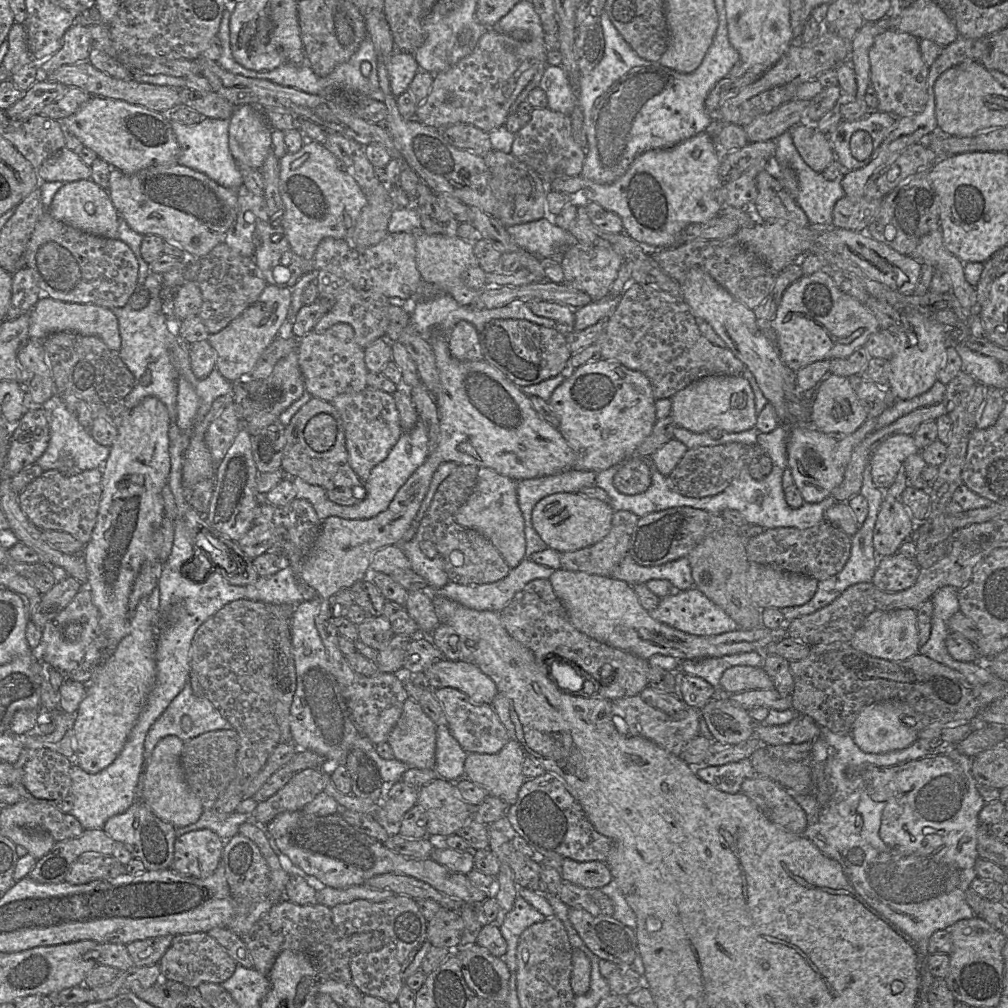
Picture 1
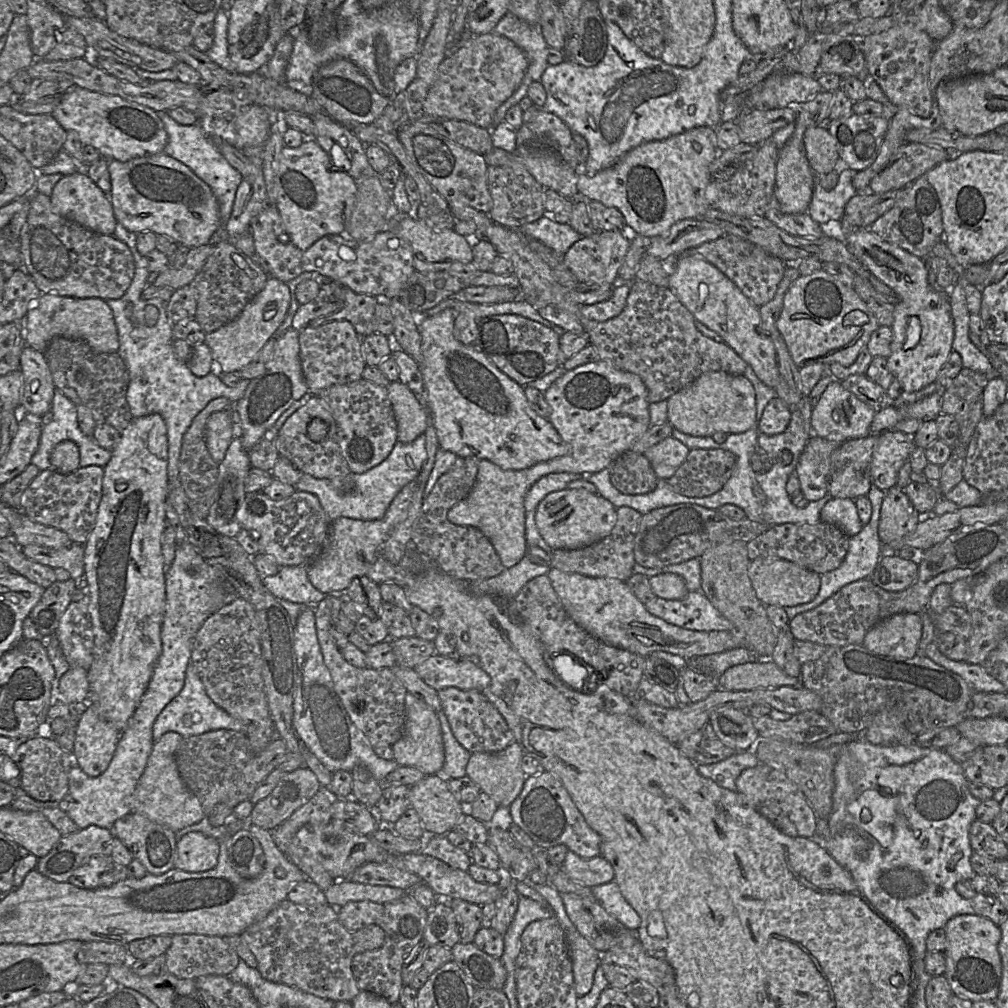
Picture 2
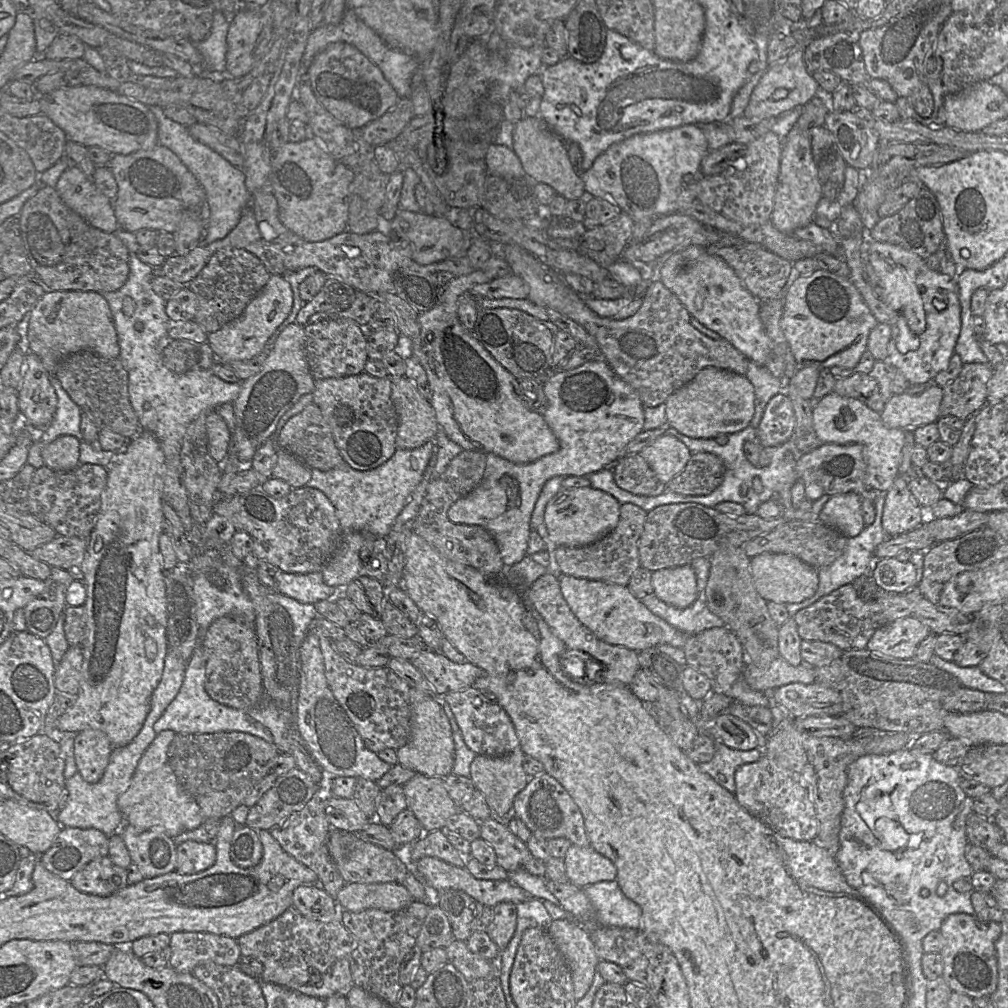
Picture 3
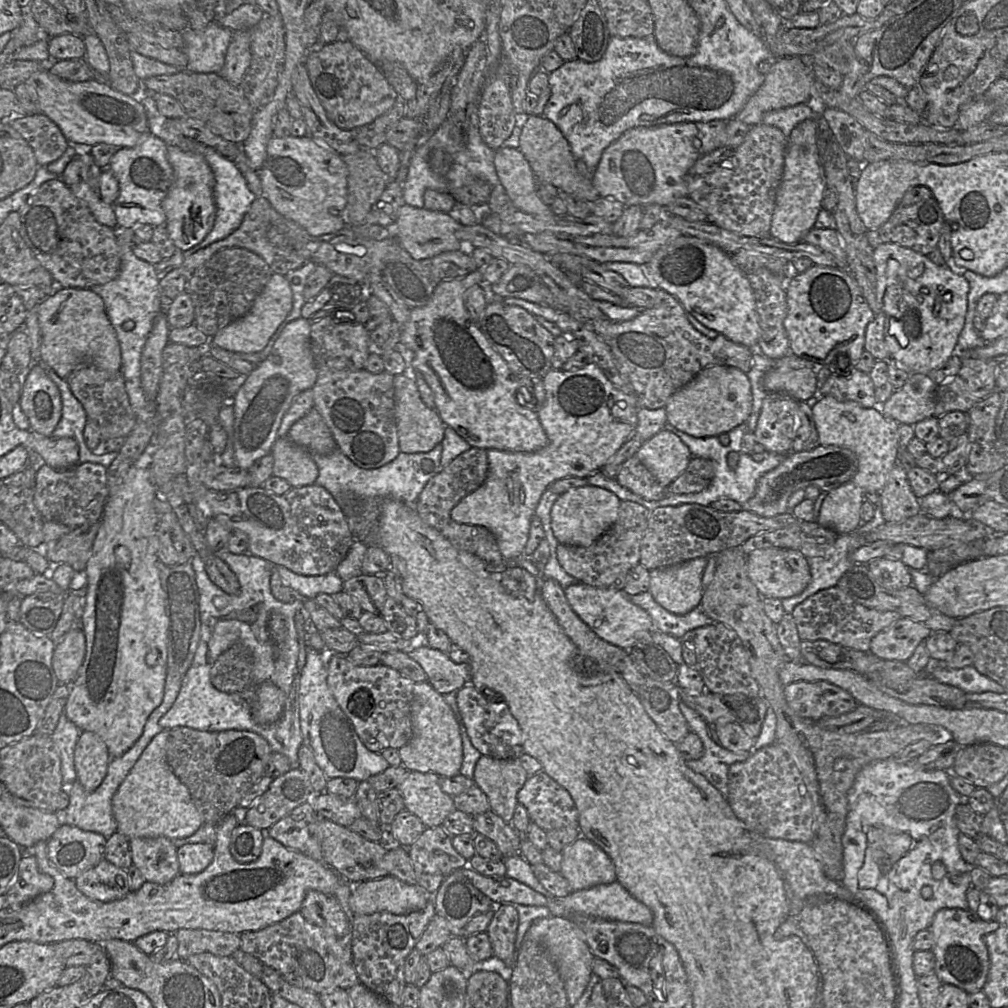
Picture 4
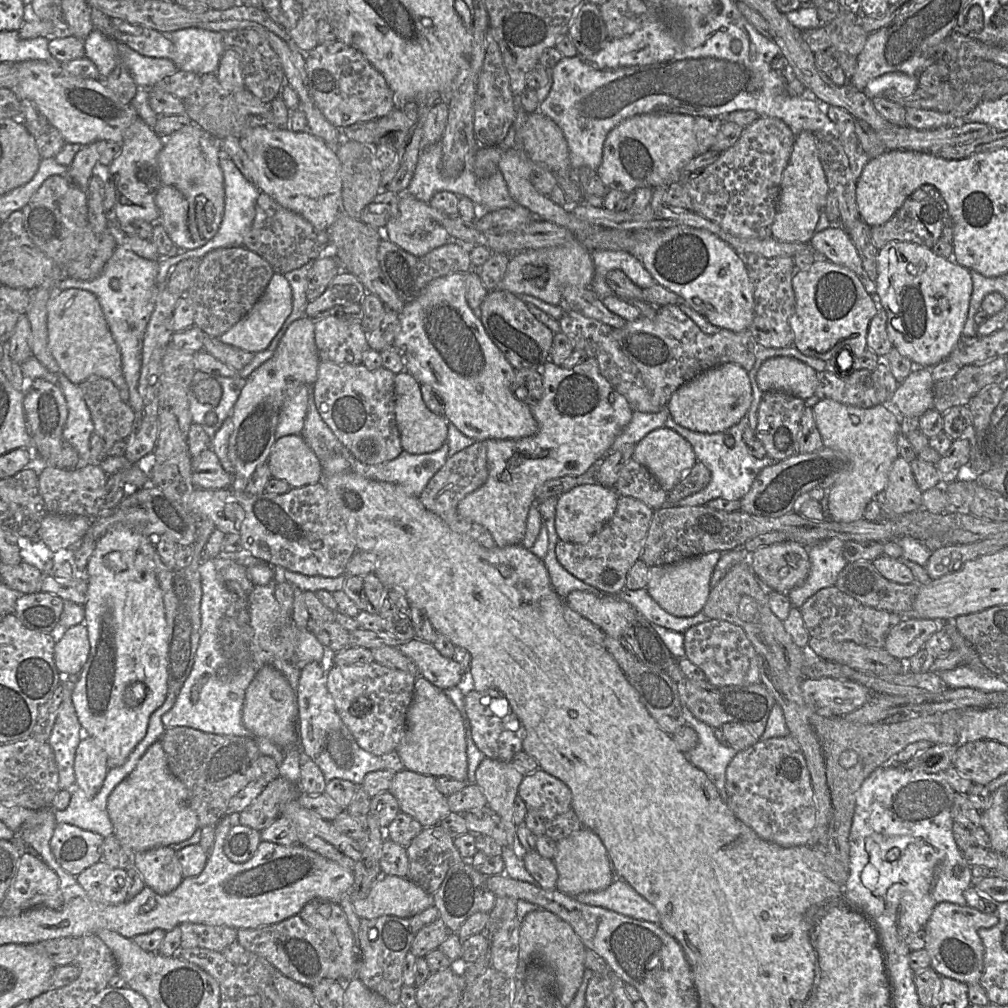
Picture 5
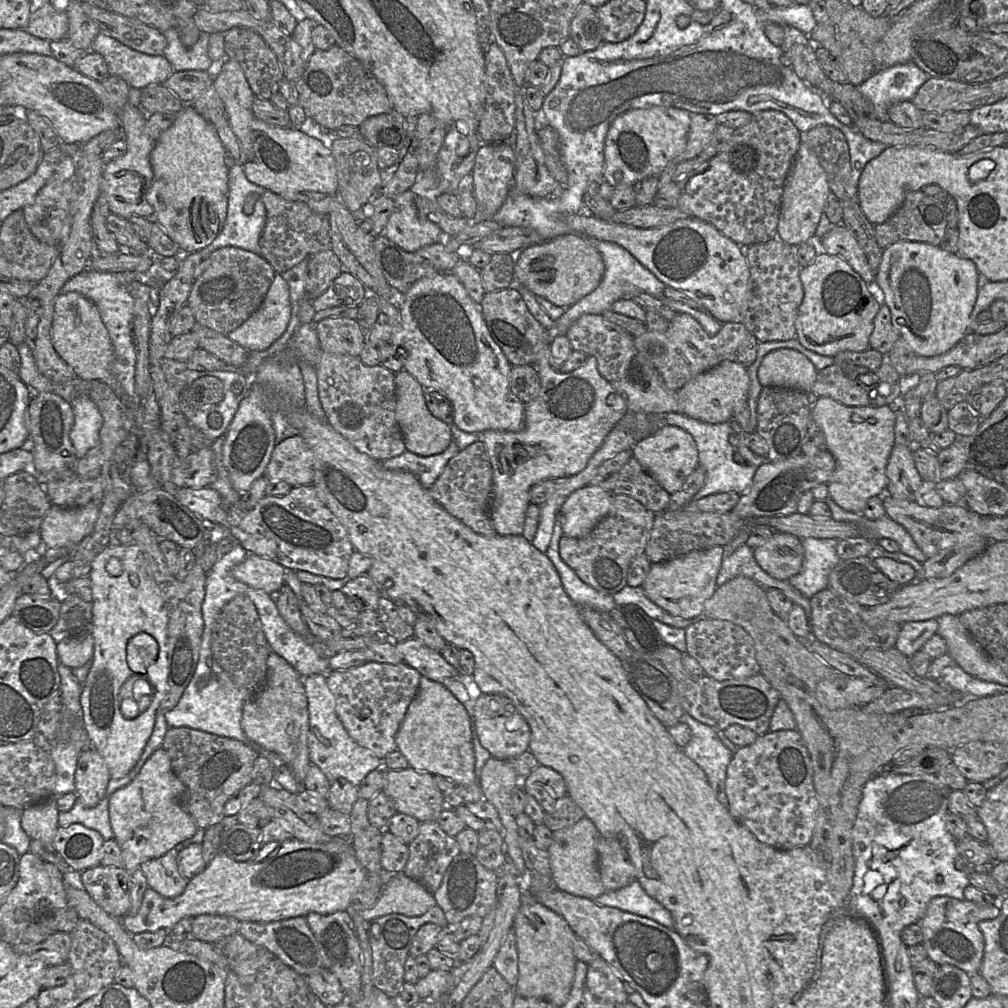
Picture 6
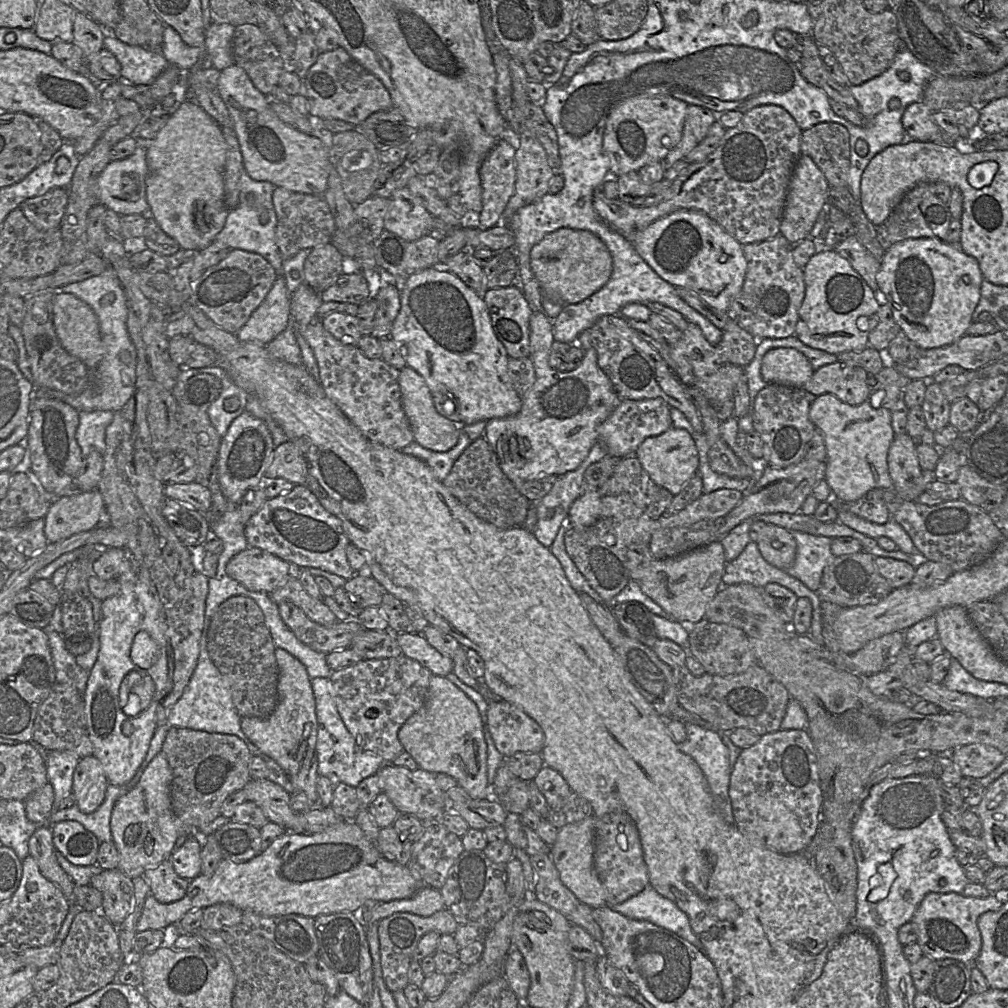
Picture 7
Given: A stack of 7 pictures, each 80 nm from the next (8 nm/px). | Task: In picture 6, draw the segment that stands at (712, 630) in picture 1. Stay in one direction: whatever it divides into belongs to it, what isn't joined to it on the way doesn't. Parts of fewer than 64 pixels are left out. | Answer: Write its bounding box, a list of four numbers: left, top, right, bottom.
[613,585,707,629]

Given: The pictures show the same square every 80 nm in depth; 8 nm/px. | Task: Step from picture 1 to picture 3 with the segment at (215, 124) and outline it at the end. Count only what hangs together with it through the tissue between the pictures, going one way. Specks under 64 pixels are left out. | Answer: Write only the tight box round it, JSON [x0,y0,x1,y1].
[148,106,252,246]

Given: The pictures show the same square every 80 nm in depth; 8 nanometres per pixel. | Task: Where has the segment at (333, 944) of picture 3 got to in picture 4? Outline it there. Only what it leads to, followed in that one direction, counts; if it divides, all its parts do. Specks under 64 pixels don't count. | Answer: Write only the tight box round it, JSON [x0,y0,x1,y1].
[239,911,359,995]

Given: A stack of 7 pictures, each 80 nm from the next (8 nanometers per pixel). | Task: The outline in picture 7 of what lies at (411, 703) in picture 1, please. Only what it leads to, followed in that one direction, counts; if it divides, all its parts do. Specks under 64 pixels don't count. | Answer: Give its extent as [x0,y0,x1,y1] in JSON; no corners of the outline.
[398,675,491,799]

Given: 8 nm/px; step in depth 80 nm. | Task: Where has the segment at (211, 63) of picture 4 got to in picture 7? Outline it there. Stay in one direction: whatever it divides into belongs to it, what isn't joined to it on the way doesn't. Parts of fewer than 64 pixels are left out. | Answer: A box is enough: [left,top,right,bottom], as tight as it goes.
[161,26,205,71]

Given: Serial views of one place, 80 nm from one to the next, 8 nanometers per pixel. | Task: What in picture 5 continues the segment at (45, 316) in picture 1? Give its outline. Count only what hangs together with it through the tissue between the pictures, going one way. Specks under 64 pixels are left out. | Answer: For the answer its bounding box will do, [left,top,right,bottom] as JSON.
[47,290,129,403]

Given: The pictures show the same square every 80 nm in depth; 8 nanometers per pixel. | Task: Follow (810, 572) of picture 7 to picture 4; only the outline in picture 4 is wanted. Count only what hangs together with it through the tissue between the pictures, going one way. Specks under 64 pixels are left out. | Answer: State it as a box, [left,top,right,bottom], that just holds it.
[782,505,885,613]

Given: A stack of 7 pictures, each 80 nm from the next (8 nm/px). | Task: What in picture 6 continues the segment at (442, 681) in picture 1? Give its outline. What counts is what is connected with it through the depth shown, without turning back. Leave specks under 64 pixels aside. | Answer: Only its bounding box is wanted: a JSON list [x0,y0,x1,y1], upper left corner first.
[395,637,458,683]

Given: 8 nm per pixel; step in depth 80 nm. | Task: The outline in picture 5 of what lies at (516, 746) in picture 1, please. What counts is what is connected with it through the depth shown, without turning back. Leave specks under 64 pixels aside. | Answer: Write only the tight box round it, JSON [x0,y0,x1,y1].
[475,758,525,849]

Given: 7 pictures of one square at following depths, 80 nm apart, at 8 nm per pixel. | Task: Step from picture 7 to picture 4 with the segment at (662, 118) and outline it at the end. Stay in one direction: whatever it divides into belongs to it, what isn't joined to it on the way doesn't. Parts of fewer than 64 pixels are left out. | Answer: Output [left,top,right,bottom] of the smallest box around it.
[591,122,700,208]

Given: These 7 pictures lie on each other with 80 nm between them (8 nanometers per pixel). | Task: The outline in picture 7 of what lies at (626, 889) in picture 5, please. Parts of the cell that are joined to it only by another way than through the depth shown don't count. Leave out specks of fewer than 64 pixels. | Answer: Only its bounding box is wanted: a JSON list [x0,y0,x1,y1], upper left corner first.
[611,884,702,950]

